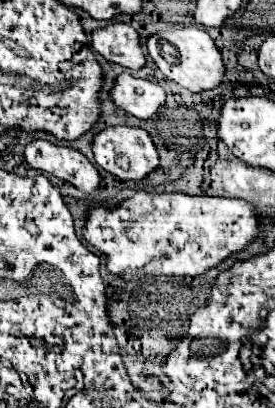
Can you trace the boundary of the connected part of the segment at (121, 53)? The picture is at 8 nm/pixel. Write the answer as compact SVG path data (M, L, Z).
M111 23L105 29L93 31L91 47L107 61L125 69L141 69L145 65L139 33L127 23Z

